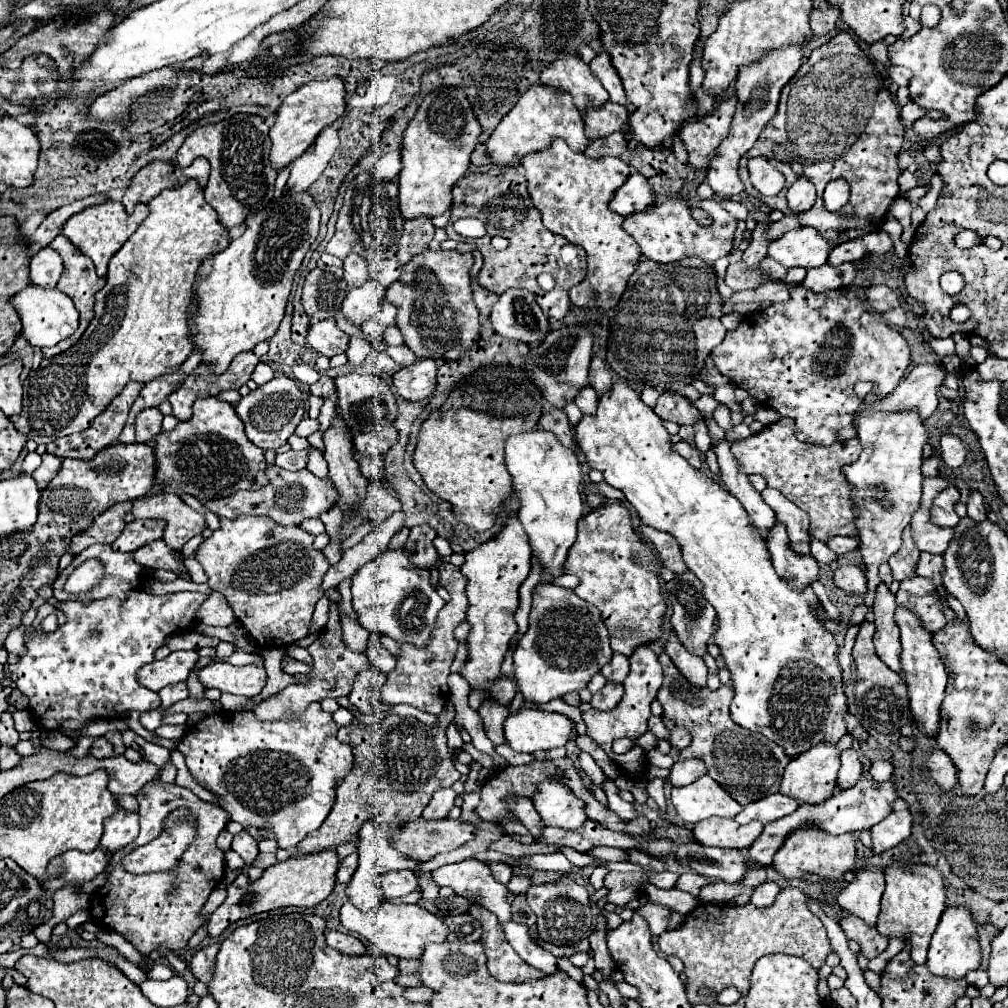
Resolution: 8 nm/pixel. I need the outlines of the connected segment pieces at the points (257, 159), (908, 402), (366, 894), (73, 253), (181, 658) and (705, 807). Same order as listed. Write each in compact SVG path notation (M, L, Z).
M234 115L230 121L220 121L216 125L206 125L196 129L180 147L176 163L178 167L188 167L196 157L206 157L212 171L210 181L204 189L206 203L218 215L218 223L226 231L232 227L242 227L254 211L262 211L270 199L274 199L276 175L270 161L270 137L268 125L256 115Z
M924 363L916 365L896 387L894 393L889 394L880 403L882 411L918 411L920 419L926 421L938 405L936 389L942 385L946 377L944 367Z
M368 821L362 825L360 829L360 841L358 841L358 869L352 875L348 887L346 887L346 895L350 899L350 903L354 903L354 907L358 907L360 911L370 911L374 907L378 907L378 903L384 901L384 895L378 887L378 879L380 875L388 873L388 871L396 871L396 869L412 869L416 871L420 867L418 861L408 859L406 855L400 855L384 837L378 835L374 821Z
M58 235L58 237L50 243L50 247L52 247L54 251L58 251L58 253L62 255L62 259L64 259L64 273L62 273L62 277L60 277L60 281L58 281L56 287L58 287L62 293L66 293L66 295L74 301L76 309L80 311L80 327L78 327L78 331L76 331L72 337L68 337L66 341L62 341L62 343L58 343L58 345L54 345L54 347L42 349L42 355L44 355L46 359L50 359L50 357L54 357L54 355L58 355L58 353L62 353L62 351L66 351L68 347L72 347L72 345L82 337L84 329L88 327L88 323L90 323L92 317L94 317L94 295L96 295L96 293L104 287L104 283L106 283L102 277L96 275L92 259L86 257L84 253L80 253L80 251L78 251L68 239L64 239L62 235Z
M174 651L166 659L152 661L146 667L142 667L136 677L140 679L142 687L158 693L166 685L186 681L196 661L198 661L196 651Z
M702 775L686 787L672 789L672 805L684 823L696 825L708 817L734 817L742 811L736 803L710 775Z

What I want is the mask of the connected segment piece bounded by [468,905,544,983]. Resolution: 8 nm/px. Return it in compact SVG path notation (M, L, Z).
M474 905L474 909L470 909L468 913L474 919L478 919L484 929L480 941L488 957L486 965L490 975L494 975L498 981L504 981L504 983L526 983L530 979L544 977L542 971L536 971L528 963L524 963L520 955L510 947L510 943L506 943L502 925L494 919L494 915L490 915L490 911L486 911L480 905Z

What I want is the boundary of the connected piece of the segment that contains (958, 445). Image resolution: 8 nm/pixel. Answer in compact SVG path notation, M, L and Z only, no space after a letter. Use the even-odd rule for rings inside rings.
M944 435L940 441L940 459L944 461L944 465L956 469L964 463L964 457L966 457L964 441L954 435Z

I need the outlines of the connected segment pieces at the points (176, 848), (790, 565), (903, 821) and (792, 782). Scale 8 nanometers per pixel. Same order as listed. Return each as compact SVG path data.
M186 809L170 813L164 833L144 847L136 847L122 859L126 871L170 871L178 865L184 849L194 841L196 827Z
M776 523L770 529L770 537L768 537L766 545L768 545L768 551L770 551L778 577L782 581L788 581L790 587L794 587L796 591L802 591L816 579L820 579L820 567L818 567L816 559L812 559L810 555L800 557L788 547L786 529L782 527L782 523Z
M896 799L890 815L886 819L882 819L882 823L876 823L870 829L870 833L872 833L872 853L878 855L886 849L896 847L906 837L910 837L910 823L912 823L912 817L910 817L908 805L902 799Z
M820 743L812 747L810 751L802 753L794 761L788 763L784 775L782 775L782 795L790 795L800 803L822 803L834 795L836 789L836 773L840 769L840 755L834 745Z

